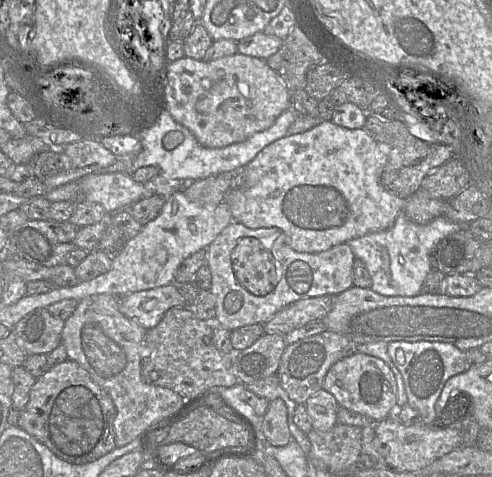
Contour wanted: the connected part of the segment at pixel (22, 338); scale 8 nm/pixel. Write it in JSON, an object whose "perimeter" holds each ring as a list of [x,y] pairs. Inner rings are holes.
{"perimeter":[[[47,308],[33,310],[13,328],[20,347],[31,354],[46,354],[62,342],[65,321],[52,316]]]}

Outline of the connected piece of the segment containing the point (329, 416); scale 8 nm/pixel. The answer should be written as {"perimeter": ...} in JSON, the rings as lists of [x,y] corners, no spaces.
{"perimeter":[[[323,388],[315,392],[305,402],[312,427],[319,431],[329,431],[337,424],[339,404],[335,397]]]}

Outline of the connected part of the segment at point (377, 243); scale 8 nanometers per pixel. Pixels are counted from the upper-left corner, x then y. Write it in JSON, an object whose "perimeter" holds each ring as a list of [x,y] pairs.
{"perimeter":[[[402,212],[388,229],[351,239],[350,246],[354,257],[362,260],[369,272],[371,289],[384,296],[412,297],[421,293],[422,283],[432,270],[430,253],[445,237],[459,231],[467,224],[459,224],[444,216],[437,217],[427,224],[419,225],[410,221]]]}

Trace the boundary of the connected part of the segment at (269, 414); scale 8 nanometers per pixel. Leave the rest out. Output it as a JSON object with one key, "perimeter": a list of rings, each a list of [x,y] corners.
{"perimeter":[[[282,399],[269,402],[268,410],[263,416],[261,432],[272,446],[286,446],[292,440],[288,426],[287,406]]]}

